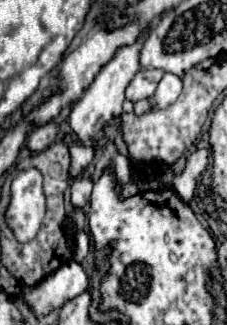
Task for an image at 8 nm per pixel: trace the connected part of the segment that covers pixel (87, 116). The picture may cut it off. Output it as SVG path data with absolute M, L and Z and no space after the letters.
M152 25L132 43L126 47L118 47L118 51L114 53L114 57L110 59L110 63L106 63L102 67L102 71L96 75L96 79L92 81L92 85L84 91L84 95L72 105L72 113L69 115L69 123L72 133L80 139L80 141L88 141L90 137L94 137L96 133L102 131L102 127L106 123L110 123L112 119L116 119L122 113L122 103L124 103L124 89L128 87L128 83L134 79L136 71L140 69L140 49L142 43L146 39L146 35L152 31Z

